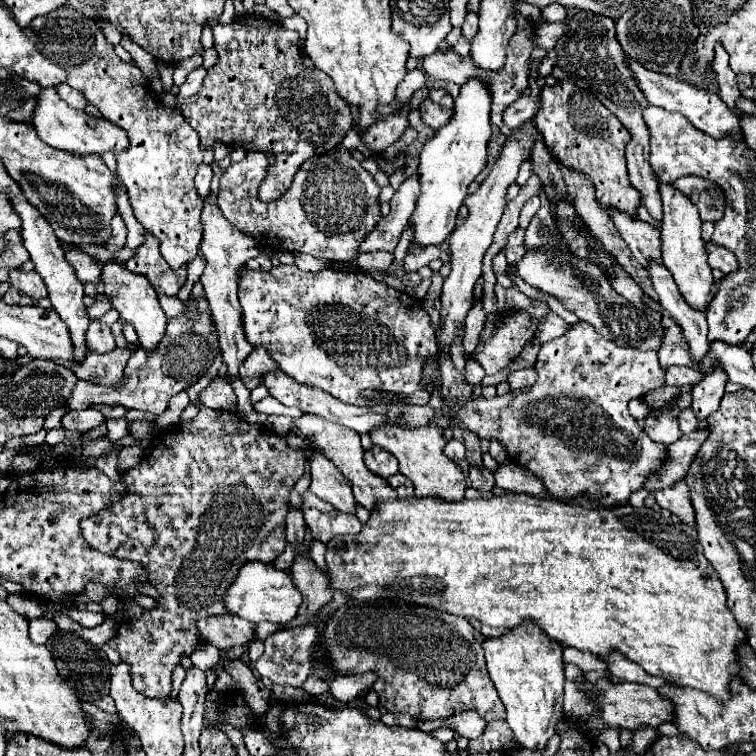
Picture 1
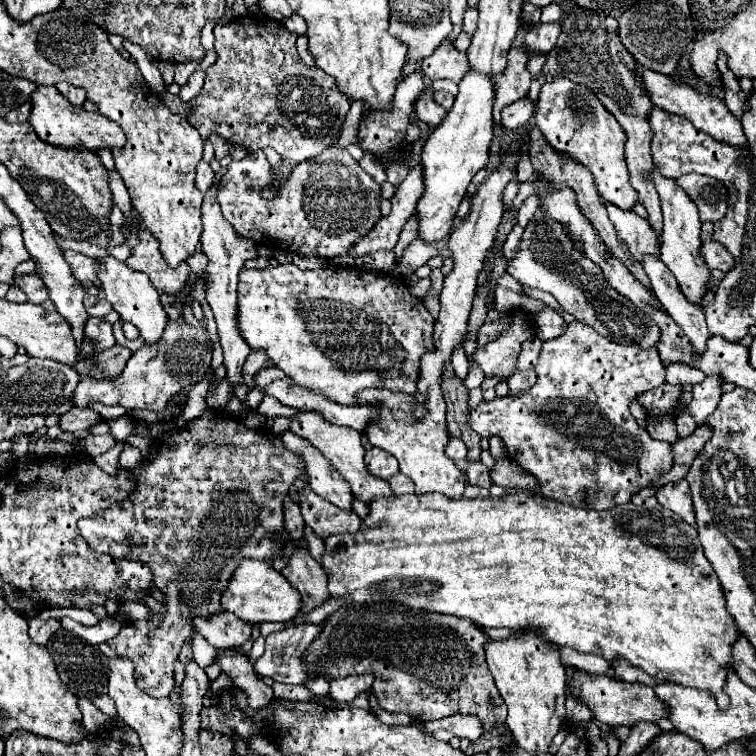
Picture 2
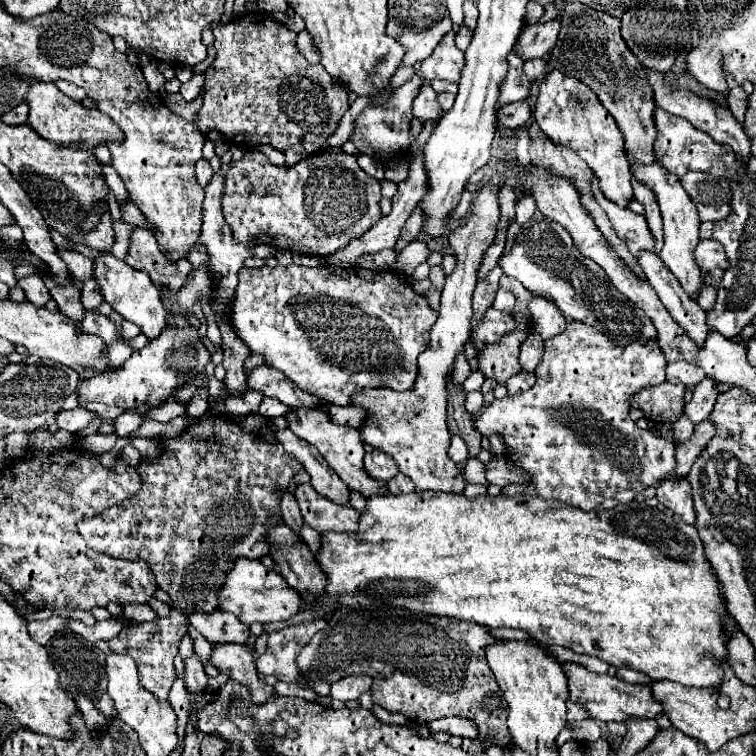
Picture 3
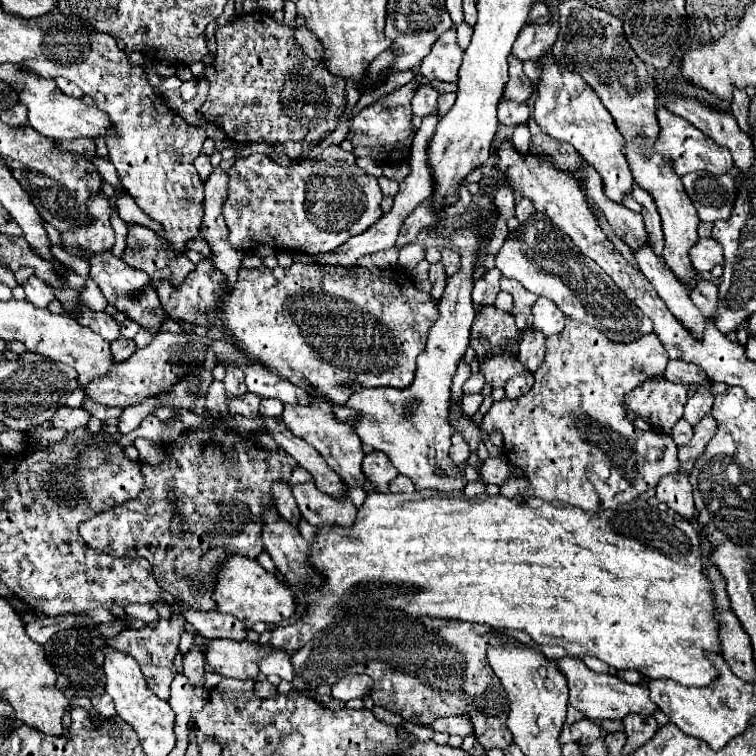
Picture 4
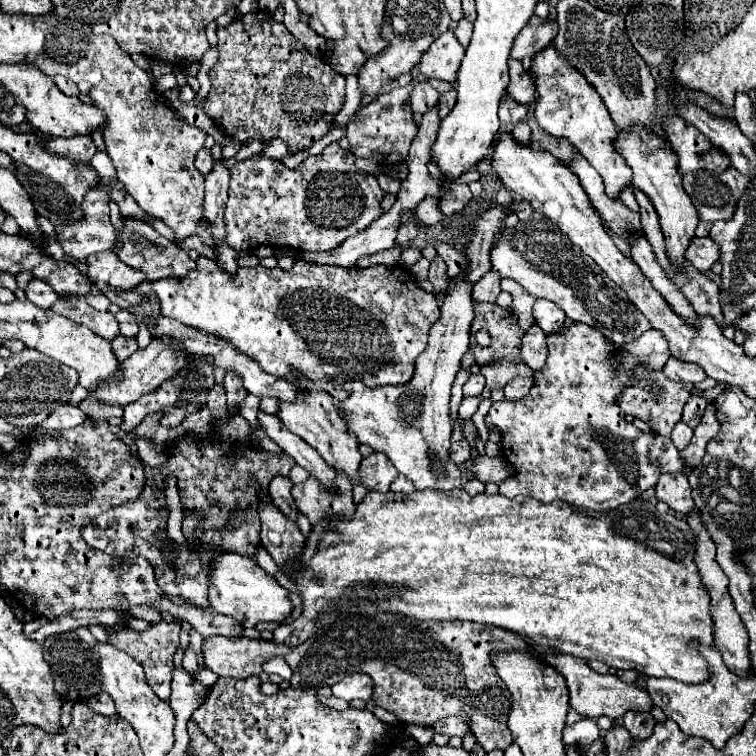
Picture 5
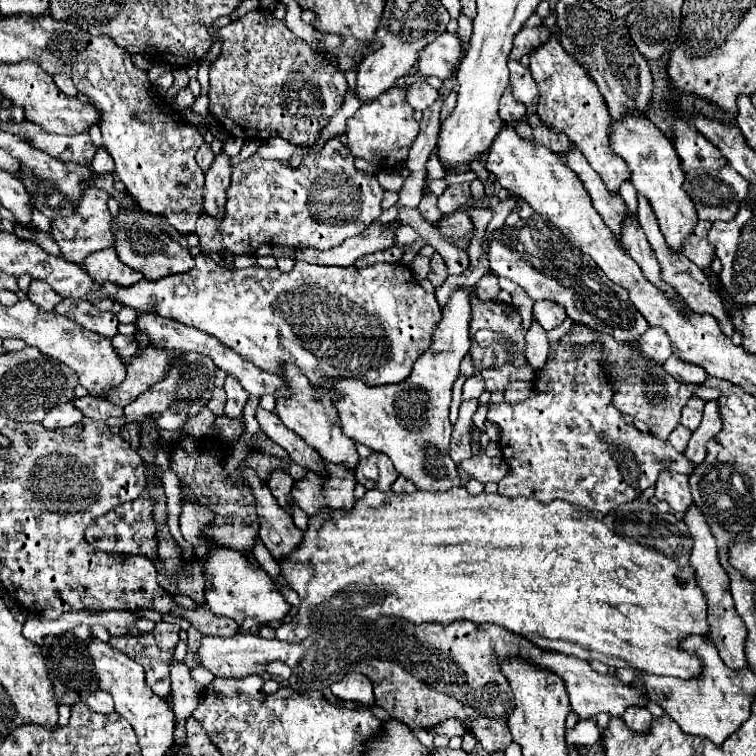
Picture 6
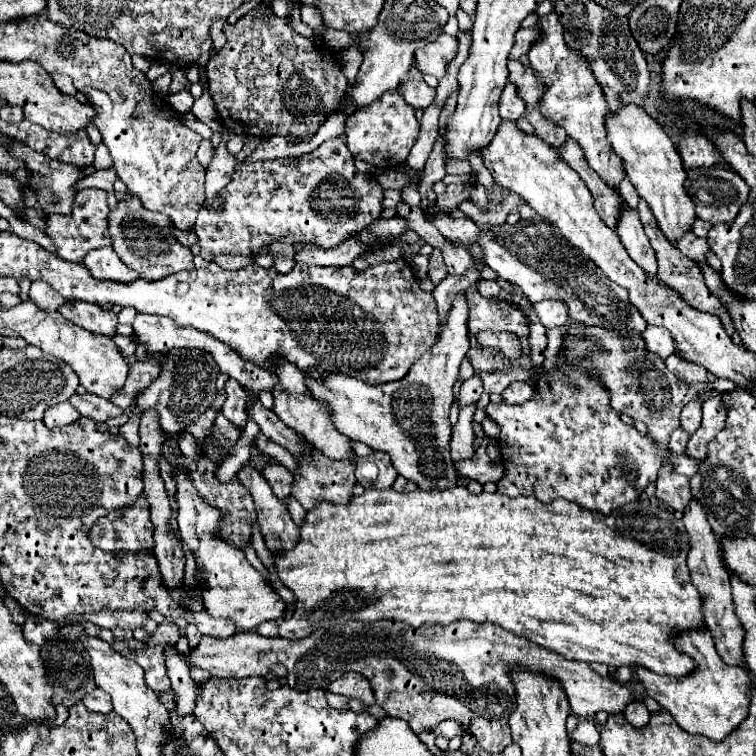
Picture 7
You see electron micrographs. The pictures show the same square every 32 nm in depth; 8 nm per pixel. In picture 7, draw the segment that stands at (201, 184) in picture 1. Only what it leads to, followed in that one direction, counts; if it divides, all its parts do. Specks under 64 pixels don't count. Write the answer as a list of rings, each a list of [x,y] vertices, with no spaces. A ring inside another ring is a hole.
[[[202,140],[202,142],[200,142],[200,148],[198,148],[198,162],[200,162],[204,168],[208,166],[210,158],[212,158],[212,152],[214,152],[212,142],[210,142],[210,140]]]

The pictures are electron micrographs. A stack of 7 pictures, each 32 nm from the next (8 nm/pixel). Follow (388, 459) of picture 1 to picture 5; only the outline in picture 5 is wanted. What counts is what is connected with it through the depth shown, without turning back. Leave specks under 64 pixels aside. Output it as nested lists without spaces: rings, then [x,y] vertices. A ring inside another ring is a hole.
[[[372,452],[368,458],[364,458],[360,462],[360,470],[358,470],[360,482],[368,488],[368,490],[378,490],[378,492],[388,492],[390,484],[398,478],[396,468],[390,464],[386,454],[380,452]]]

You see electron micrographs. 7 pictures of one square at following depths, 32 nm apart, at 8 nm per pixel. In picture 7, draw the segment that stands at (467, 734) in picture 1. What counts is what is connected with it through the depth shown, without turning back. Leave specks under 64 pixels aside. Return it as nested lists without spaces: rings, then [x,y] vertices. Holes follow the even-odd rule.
[[[446,720],[442,724],[438,724],[434,730],[432,730],[436,736],[444,736],[444,738],[454,738],[454,736],[462,736],[464,734],[464,728],[460,728],[460,724],[452,722],[452,720]]]

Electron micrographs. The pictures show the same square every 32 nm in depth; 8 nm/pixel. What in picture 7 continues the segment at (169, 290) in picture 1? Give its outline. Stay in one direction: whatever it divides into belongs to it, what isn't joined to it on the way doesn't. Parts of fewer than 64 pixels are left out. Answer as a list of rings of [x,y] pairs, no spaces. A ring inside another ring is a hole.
[[[128,194],[128,198],[120,200],[118,206],[110,212],[108,218],[108,230],[112,236],[112,248],[114,252],[120,256],[120,260],[136,270],[144,280],[160,280],[166,278],[174,272],[180,270],[188,270],[192,268],[192,252],[188,246],[182,246],[174,232],[176,226],[170,224],[170,218],[158,212],[150,212],[148,208],[144,208],[144,204],[140,202],[138,196]]]

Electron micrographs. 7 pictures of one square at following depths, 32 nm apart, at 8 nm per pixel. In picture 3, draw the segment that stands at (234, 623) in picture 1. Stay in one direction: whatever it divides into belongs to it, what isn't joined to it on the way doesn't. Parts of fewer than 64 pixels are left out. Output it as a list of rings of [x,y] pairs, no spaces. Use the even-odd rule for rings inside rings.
[[[190,612],[188,614],[190,624],[212,644],[216,642],[236,642],[242,644],[248,640],[250,628],[246,624],[240,624],[240,620],[236,620],[236,616],[232,616],[230,612],[210,612],[210,614],[202,614],[202,612]]]

